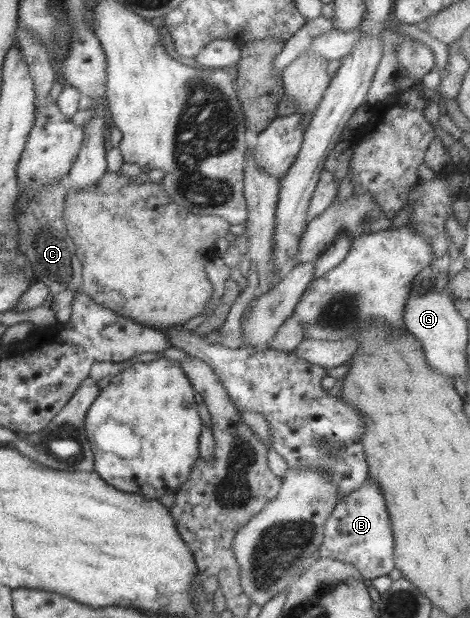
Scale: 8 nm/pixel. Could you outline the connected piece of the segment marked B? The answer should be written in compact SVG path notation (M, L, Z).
M367 477L363 484L338 500L323 529L323 538L318 546L319 557L330 557L353 565L365 581L388 575L393 564L394 536L382 494L378 486Z

